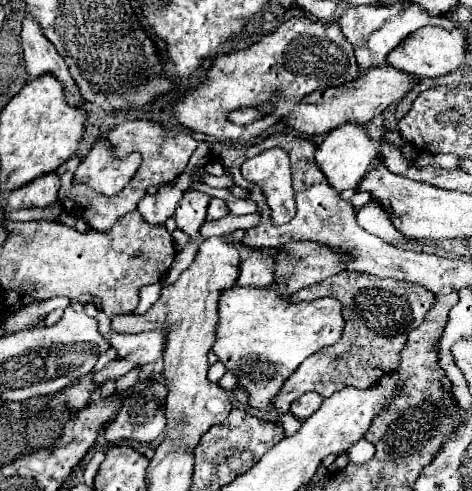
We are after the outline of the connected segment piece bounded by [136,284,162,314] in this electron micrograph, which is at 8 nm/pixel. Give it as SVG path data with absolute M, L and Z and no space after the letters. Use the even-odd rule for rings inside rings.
M150 284L150 286L142 286L142 296L140 296L140 304L136 308L138 314L144 314L160 296L162 286L160 284Z

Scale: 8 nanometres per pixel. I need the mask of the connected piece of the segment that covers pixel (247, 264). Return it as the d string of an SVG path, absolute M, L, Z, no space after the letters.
M252 248L252 254L240 264L240 286L256 286L264 288L274 282L274 268L276 268L276 256L272 250L264 248Z

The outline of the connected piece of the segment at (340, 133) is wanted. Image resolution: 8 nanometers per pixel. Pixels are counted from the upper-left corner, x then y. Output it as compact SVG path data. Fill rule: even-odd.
M346 122L342 126L336 128L336 132L330 132L324 142L318 146L316 150L316 164L320 166L320 170L324 172L326 180L330 182L330 186L342 194L344 190L352 190L360 184L360 180L364 178L364 172L368 172L368 166L372 164L372 160L378 156L380 146L382 144L394 144L394 146L402 146L406 144L406 140L396 132L396 130L388 130L380 136L380 140L372 140L372 136L368 136L368 126L366 124L356 124L356 122Z

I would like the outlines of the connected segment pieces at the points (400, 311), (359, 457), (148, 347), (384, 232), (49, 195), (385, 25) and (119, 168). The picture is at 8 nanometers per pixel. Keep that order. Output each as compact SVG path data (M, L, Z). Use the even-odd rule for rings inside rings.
M346 270L346 272L340 272L320 284L314 284L314 286L308 286L308 288L302 288L298 292L292 294L292 300L294 302L300 302L300 300L316 300L316 298L324 298L324 296L330 296L330 298L336 298L344 304L344 320L346 320L346 328L344 328L344 336L336 342L336 346L332 348L324 348L324 352L318 352L314 356L310 356L308 360L304 360L300 364L300 368L286 380L282 392L276 396L276 408L280 412L288 412L288 406L302 394L314 390L318 392L320 396L328 398L332 396L334 392L338 392L340 388L344 386L356 386L356 388L368 388L372 386L376 380L380 380L384 374L388 372L394 372L398 368L398 362L400 362L400 352L406 344L406 338L408 338L408 332L412 332L414 328L418 328L422 322L424 322L424 316L428 314L428 310L432 308L432 304L436 302L436 296L432 292L428 292L424 286L420 284L412 284L412 282L400 282L400 280L392 280L392 278L378 278L378 276L372 276L372 274L366 274L366 272L358 272L358 270Z
M358 440L352 448L348 448L348 456L350 456L350 462L356 462L356 464L364 464L372 458L374 454L374 446L368 442L368 440Z
M98 310L98 320L102 322L100 332L104 336L108 336L112 346L118 350L118 360L96 374L96 384L102 386L110 378L124 376L134 366L144 366L148 362L162 360L164 350L166 350L166 338L168 338L168 330L166 328L126 335L112 332L110 322L108 322L110 318L104 316L102 310Z
M374 200L364 204L358 214L356 214L356 221L360 227L365 229L370 234L380 236L382 240L390 242L390 244L396 244L396 242L406 242L406 238L396 232L396 228L392 226L390 222L390 214L378 206Z
M48 172L8 194L8 208L20 210L20 208L44 208L50 206L56 200L56 192L60 188L60 178L56 172Z
M396 2L390 6L354 6L348 8L346 14L340 16L340 28L344 32L344 36L350 40L350 44L356 50L356 60L358 60L358 70L360 74L382 66L386 62L386 56L414 30L422 28L422 26L444 26L444 28L454 28L456 24L450 22L444 16L430 16L422 6L414 4L414 2Z
M96 138L74 174L74 184L86 184L104 196L114 196L124 190L140 164L140 152L132 152L124 158L118 158L108 140Z

